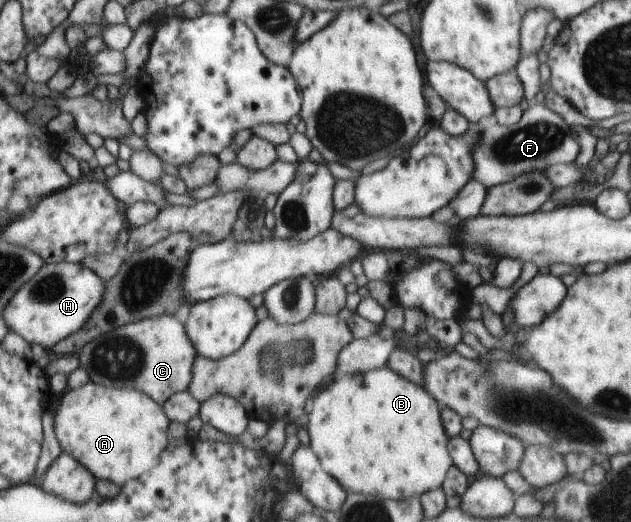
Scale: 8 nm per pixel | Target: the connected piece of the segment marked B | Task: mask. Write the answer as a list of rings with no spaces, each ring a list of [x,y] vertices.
[[[387,366],[361,374],[340,375],[328,383],[327,390],[319,390],[311,398],[309,413],[303,420],[310,438],[309,447],[313,454],[323,458],[323,466],[339,478],[339,486],[348,494],[375,494],[391,500],[419,496],[441,487],[450,470],[449,436],[439,420],[437,402],[429,398],[424,387],[401,378],[402,375]]]

